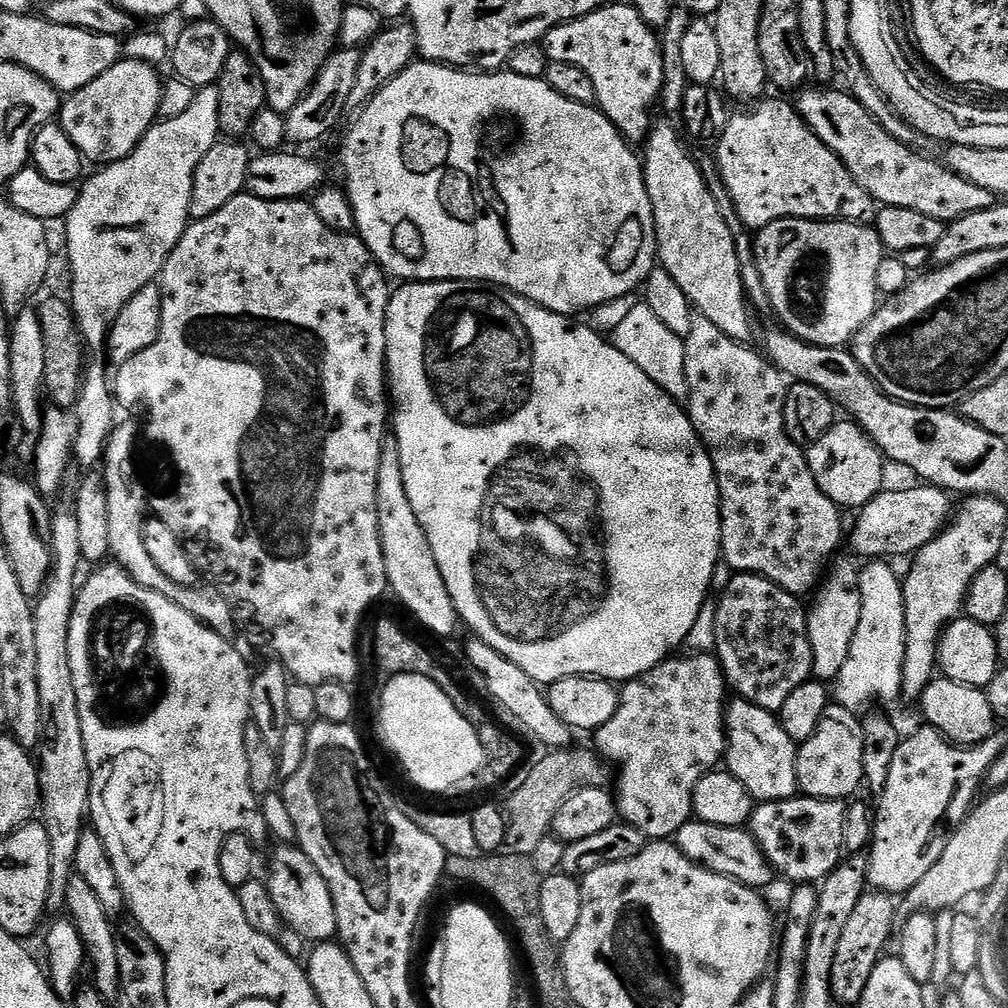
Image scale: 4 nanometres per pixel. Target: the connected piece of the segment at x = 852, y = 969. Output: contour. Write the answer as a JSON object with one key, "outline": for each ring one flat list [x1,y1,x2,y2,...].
{"outline":[[868,890,850,914,850,922,846,925,846,931,842,933,842,938,838,942,838,950,834,953,834,970,832,971,832,993,842,1006,859,1005,862,994,866,994,870,974,874,974,878,962,885,959,884,947,891,940,893,943,894,933,898,928,898,920,896,924,898,904,897,901,895,904,892,900,895,899,889,893]]}

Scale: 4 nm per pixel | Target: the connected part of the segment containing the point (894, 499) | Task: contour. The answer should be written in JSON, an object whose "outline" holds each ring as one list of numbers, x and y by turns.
{"outline":[[919,486,920,488,900,488,897,492,885,490,876,495,865,508,859,509,856,525,851,525,850,536,852,532,851,551,857,557,868,556,864,558,892,558,888,556,908,556,911,557,917,552,921,552,930,541,939,536,949,523,950,517,954,512,954,504,950,501,949,493,942,488,933,488,931,486]]}

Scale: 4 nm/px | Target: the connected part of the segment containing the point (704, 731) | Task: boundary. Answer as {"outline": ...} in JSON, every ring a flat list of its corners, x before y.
{"outline":[[688,654,685,660,669,658,646,675,629,680,619,689,620,706,614,718,597,728,595,747,603,759,618,769,614,795,621,821,638,830,652,842,675,837,681,826,693,819,692,799,698,782,726,756,726,681,720,662,712,654]]}

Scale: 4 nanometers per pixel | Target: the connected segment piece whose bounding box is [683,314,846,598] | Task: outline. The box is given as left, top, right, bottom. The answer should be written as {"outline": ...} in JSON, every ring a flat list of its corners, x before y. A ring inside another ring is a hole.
{"outline":[[693,315,690,322,690,334,683,337,683,341,684,349,686,350,686,386,688,387,686,411,694,430,703,440,704,446,708,450,708,456,712,460,714,474,718,482,718,490,720,491,720,551,722,560,728,563,736,574,752,572,756,576,761,576,778,586,782,586,782,590,786,590,795,596,804,598,807,597,807,592,809,594,815,593,833,563,834,557,837,555,836,547,840,544,840,535,843,532,845,535,846,524,844,528,843,522,840,521,840,516,842,516,841,509,837,508,833,500,826,498,826,494,822,494,822,490,818,490,818,482,814,482,814,474,810,474,810,466,808,465,805,449,798,447,786,430,786,422,784,421,785,377,772,365,771,360,765,358,759,351,756,353,752,346,742,345,734,338,722,334,722,330,718,330,718,326,714,326,714,322,710,322,710,318,705,316]]}

